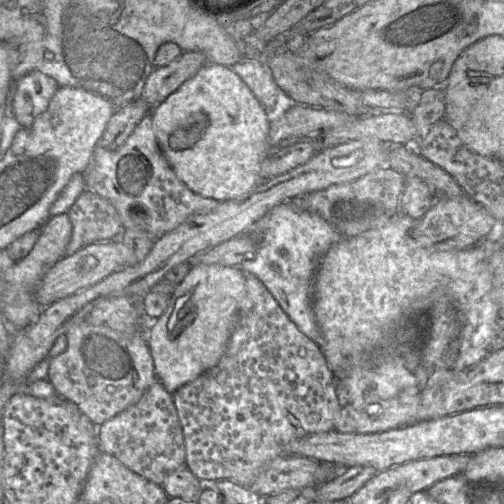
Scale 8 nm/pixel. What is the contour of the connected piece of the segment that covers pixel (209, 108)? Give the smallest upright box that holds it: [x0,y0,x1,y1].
[153,64,270,202]

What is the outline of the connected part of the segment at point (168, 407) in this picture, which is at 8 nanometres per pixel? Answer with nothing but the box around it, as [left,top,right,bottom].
[98,379,186,485]

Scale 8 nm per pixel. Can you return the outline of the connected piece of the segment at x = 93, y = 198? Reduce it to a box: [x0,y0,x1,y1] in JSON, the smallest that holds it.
[66,189,123,256]

